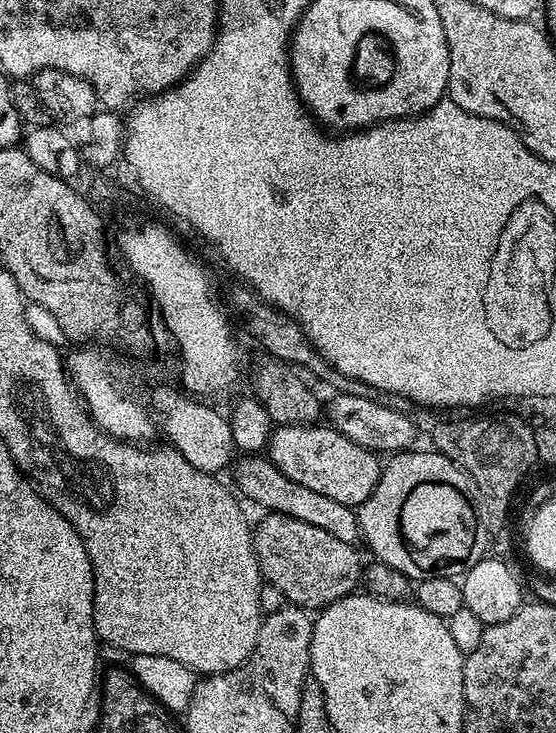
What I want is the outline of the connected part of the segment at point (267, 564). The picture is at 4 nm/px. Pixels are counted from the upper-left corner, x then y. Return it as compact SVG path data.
M267 513L253 529L253 544L263 581L274 586L293 607L315 611L353 593L364 574L354 544L342 542L318 526L284 514Z

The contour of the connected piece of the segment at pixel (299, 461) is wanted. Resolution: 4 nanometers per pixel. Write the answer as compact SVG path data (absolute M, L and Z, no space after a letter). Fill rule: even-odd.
M281 424L273 427L272 437L268 439L266 456L272 464L286 476L309 490L317 491L332 498L335 502L351 506L359 506L370 498L374 486L380 477L382 460L375 451L363 448L357 442L351 441L341 434L338 429L331 426L316 428L320 426L309 426L306 424Z

